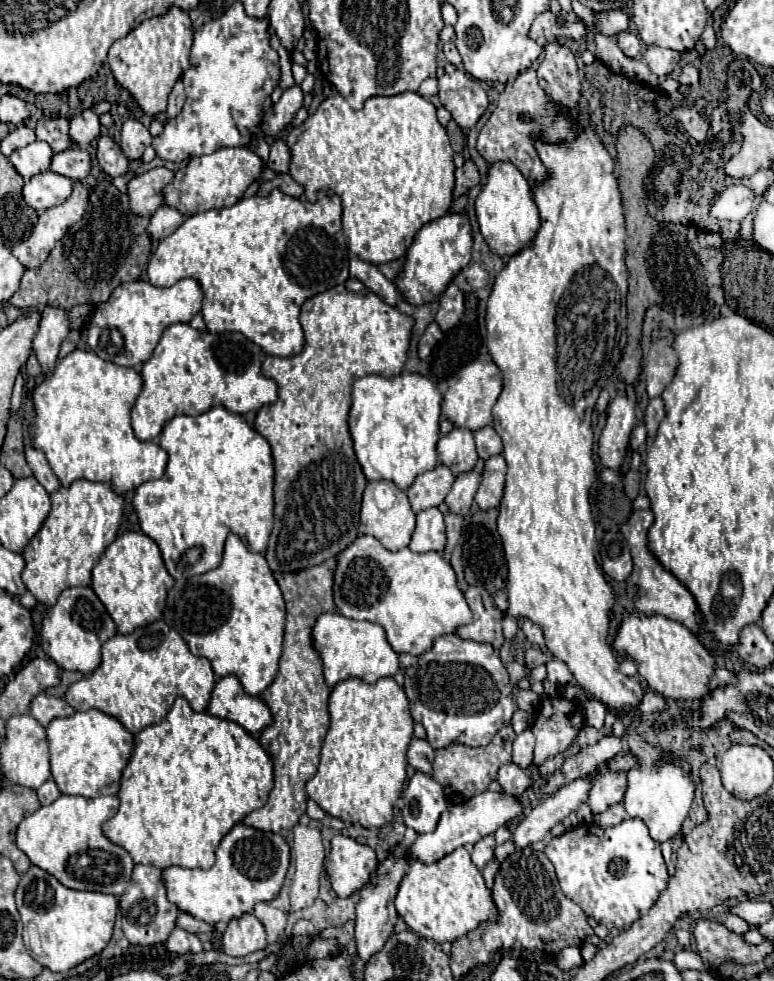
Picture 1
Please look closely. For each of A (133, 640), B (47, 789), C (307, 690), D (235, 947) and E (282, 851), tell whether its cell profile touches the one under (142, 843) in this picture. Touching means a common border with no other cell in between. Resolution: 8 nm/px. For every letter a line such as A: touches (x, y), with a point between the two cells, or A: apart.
A: touches (168, 711)
B: apart
C: touches (272, 777)
D: apart
E: touches (215, 855)

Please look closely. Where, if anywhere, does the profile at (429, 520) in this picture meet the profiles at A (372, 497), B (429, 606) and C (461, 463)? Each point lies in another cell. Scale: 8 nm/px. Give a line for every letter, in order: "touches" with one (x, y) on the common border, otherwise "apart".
A: touches (413, 530)
B: touches (425, 551)
C: apart

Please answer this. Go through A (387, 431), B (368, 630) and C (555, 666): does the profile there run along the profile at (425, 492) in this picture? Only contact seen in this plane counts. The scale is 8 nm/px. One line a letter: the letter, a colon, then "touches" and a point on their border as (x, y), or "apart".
A: touches (418, 475)
B: apart
C: apart

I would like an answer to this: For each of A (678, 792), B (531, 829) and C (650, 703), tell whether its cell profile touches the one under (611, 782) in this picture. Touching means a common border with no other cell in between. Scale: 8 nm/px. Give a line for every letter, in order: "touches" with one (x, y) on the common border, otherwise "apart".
A: touches (625, 787)
B: touches (589, 789)
C: apart

